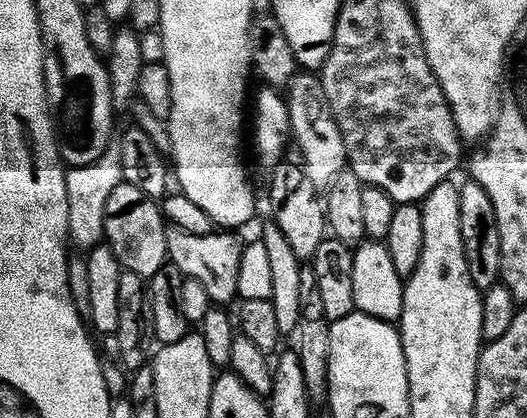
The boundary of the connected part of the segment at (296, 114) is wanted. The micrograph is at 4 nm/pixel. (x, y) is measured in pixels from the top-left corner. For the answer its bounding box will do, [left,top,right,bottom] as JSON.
[287,72,346,184]

